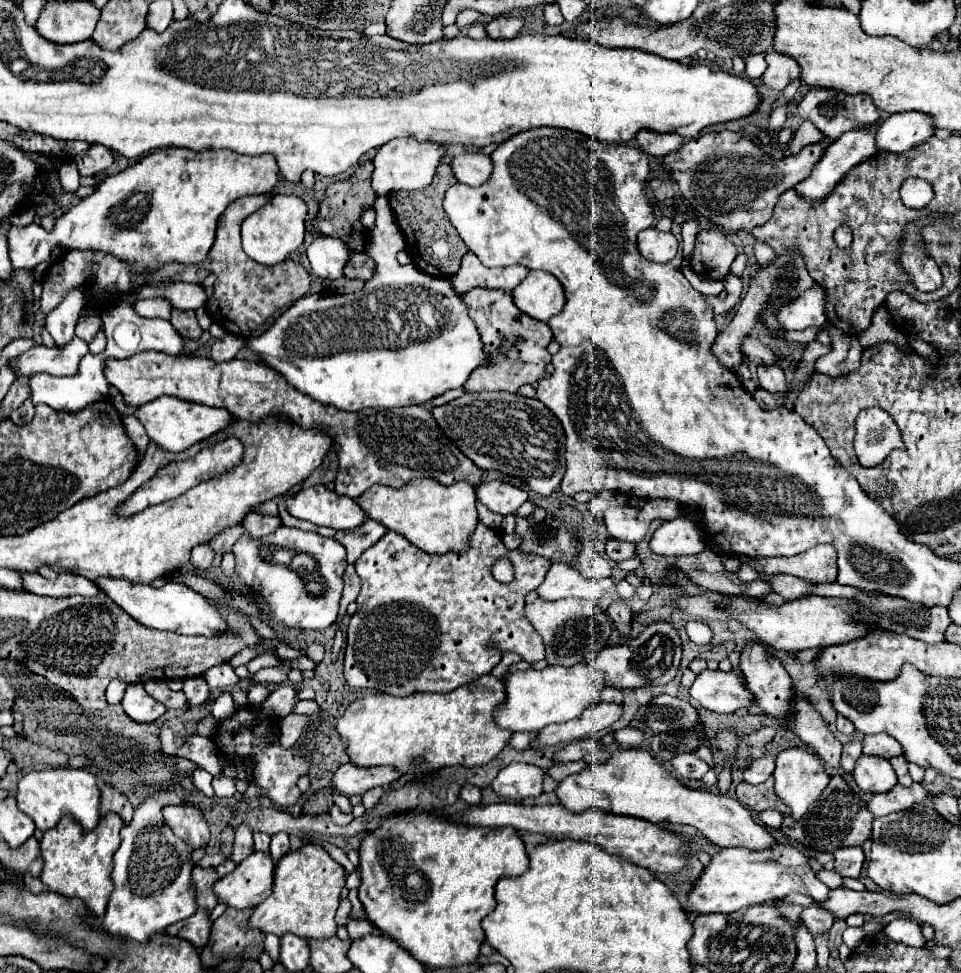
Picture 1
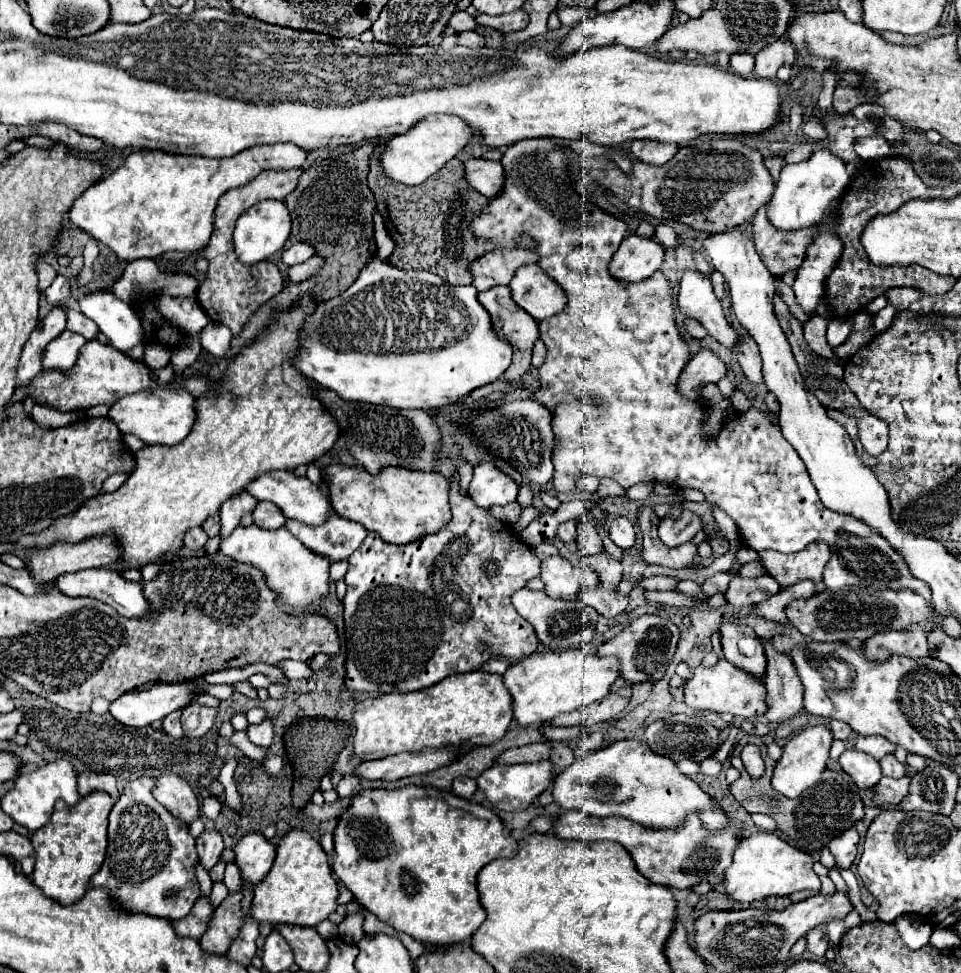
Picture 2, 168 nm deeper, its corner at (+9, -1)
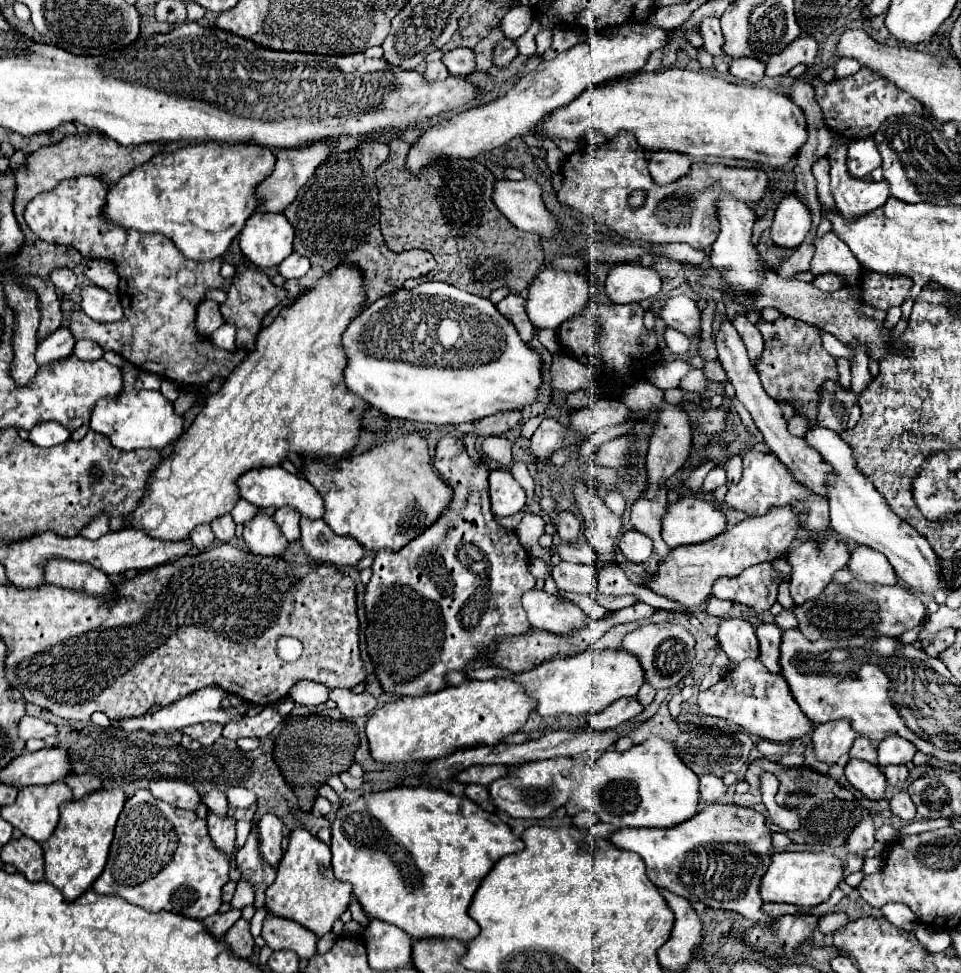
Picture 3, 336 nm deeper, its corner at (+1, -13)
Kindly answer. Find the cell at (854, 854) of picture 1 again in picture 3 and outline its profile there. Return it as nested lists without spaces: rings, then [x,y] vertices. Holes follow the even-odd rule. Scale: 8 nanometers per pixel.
[[[864,818],[864,822],[860,822],[860,826],[856,826],[856,830],[852,830],[852,834],[848,836],[848,842],[844,844],[848,854],[856,854],[858,858],[864,858],[864,852],[868,848],[874,846],[874,822],[872,818]]]

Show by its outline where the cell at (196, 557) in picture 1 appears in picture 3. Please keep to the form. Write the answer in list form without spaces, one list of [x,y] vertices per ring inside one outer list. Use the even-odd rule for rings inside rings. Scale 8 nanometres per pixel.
[[[198,526],[198,528],[194,530],[194,534],[190,536],[190,542],[192,542],[194,548],[206,550],[206,548],[214,542],[214,534],[212,534],[210,526]]]

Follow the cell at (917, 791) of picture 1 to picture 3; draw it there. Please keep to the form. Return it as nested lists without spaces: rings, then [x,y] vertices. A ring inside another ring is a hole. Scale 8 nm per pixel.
[[[908,792],[894,794],[892,800],[890,800],[890,810],[892,810],[894,816],[898,816],[902,820],[908,820],[908,822],[914,820],[914,816],[916,816],[916,808],[914,808],[914,802],[912,802]]]

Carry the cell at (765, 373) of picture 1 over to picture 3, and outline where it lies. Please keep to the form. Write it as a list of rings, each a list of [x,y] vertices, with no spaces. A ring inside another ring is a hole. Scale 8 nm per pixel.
[[[738,314],[734,318],[734,328],[738,330],[738,334],[746,346],[752,366],[756,366],[756,362],[762,358],[762,352],[764,352],[764,338],[762,338],[760,330],[756,326],[752,326],[744,314]]]

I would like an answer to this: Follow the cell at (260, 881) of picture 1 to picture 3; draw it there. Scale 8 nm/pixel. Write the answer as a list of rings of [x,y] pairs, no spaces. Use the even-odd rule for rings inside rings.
[[[264,814],[260,818],[260,822],[258,822],[258,850],[260,850],[260,856],[274,868],[282,860],[282,848],[280,848],[282,832],[284,832],[284,826],[274,814]]]

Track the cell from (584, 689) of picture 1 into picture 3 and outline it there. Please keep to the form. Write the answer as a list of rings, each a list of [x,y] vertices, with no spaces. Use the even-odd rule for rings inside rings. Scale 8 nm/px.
[[[586,650],[576,656],[568,658],[556,658],[550,662],[544,662],[528,672],[512,674],[508,670],[500,668],[500,676],[512,678],[514,682],[522,684],[526,694],[536,700],[536,712],[542,718],[558,718],[562,714],[566,716],[580,716],[580,714],[594,714],[602,712],[616,700],[624,696],[636,696],[638,688],[644,684],[644,670],[640,662],[636,662],[634,654],[628,654],[626,650]]]

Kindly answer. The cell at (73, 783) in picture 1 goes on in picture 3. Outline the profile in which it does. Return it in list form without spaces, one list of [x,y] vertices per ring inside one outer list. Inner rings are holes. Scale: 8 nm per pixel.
[[[64,780],[48,786],[26,786],[10,806],[2,806],[2,818],[24,836],[44,842],[58,824],[58,806],[72,800],[72,790]]]

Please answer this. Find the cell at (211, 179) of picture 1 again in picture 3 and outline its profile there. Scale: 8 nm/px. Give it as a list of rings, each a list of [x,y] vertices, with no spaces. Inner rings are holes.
[[[184,146],[174,152],[160,152],[142,166],[126,174],[106,196],[100,220],[142,234],[164,234],[190,260],[206,262],[222,256],[234,236],[244,228],[246,218],[256,208],[254,188],[272,174],[276,154],[262,146],[244,146],[244,150],[224,150],[224,146]]]

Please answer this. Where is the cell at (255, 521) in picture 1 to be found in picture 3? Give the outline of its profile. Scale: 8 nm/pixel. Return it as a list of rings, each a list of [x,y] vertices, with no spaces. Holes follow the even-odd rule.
[[[278,508],[274,514],[274,522],[276,526],[282,530],[282,534],[294,542],[300,538],[300,514],[296,514],[296,510],[288,510],[288,508]]]

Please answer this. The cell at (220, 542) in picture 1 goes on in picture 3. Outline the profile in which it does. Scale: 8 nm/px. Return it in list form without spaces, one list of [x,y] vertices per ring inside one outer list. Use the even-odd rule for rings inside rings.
[[[230,514],[216,518],[210,526],[212,526],[212,532],[216,534],[218,542],[230,542],[234,538],[234,520]]]

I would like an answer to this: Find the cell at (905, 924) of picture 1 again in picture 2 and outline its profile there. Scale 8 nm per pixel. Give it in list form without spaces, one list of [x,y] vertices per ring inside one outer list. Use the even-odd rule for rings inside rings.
[[[904,914],[896,918],[892,924],[898,928],[900,938],[910,950],[918,950],[926,946],[934,930],[934,922],[930,922],[930,918],[924,918],[920,914]]]

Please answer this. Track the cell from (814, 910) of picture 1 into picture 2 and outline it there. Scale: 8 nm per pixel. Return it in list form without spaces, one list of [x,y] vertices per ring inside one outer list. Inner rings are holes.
[[[814,928],[808,932],[808,950],[816,956],[826,956],[826,950],[830,948],[830,942],[826,938],[826,934],[822,932],[822,928]]]

